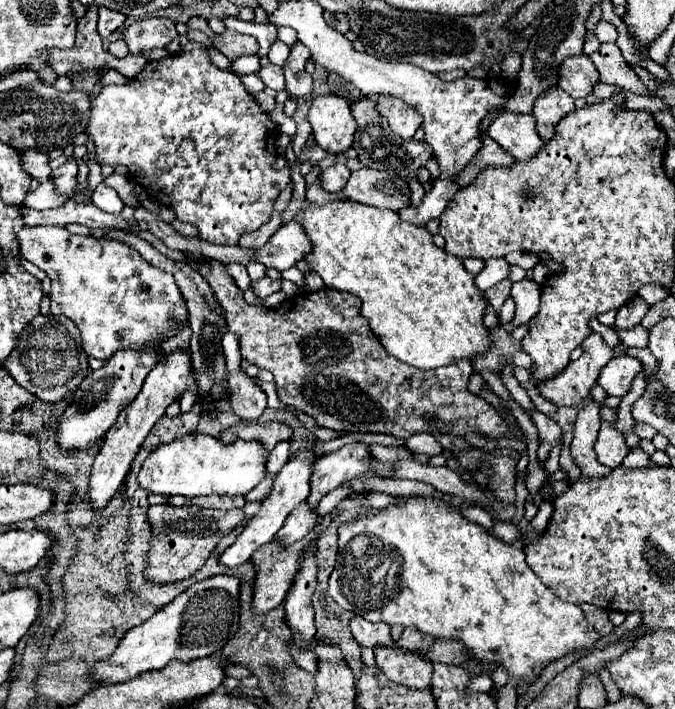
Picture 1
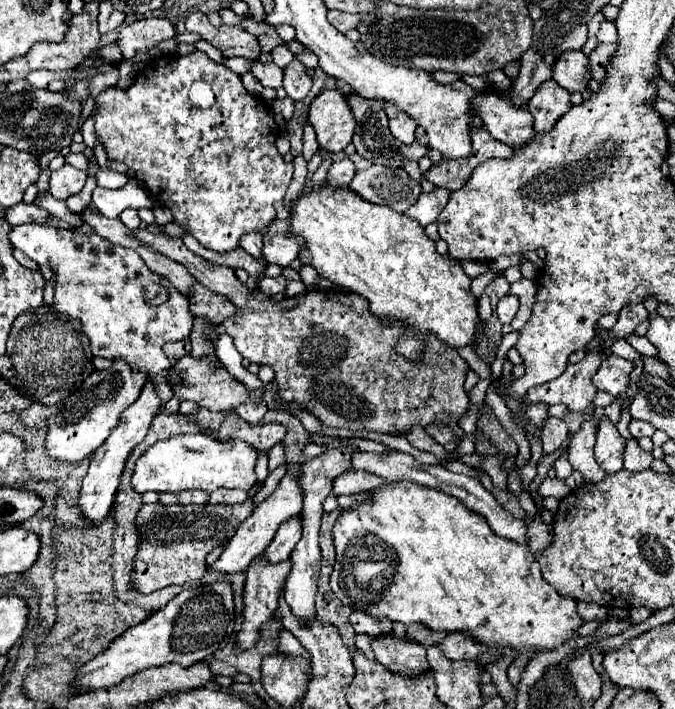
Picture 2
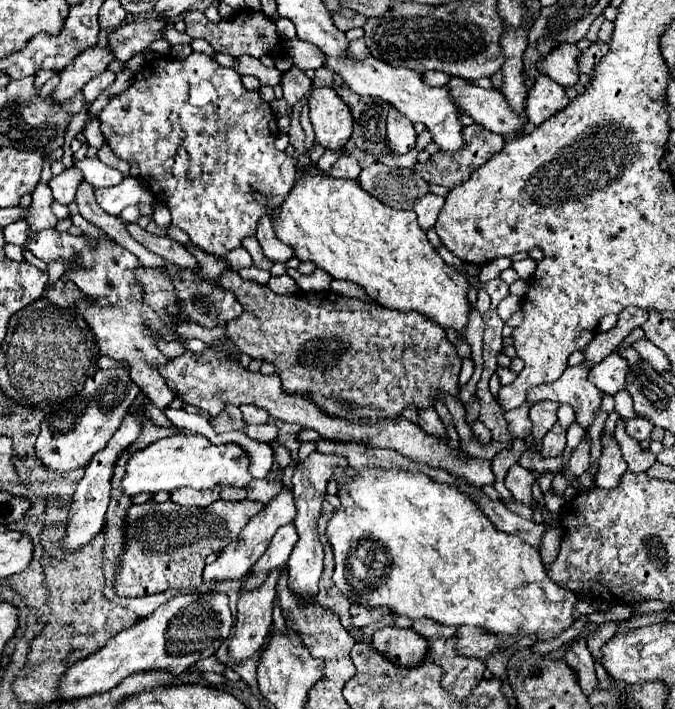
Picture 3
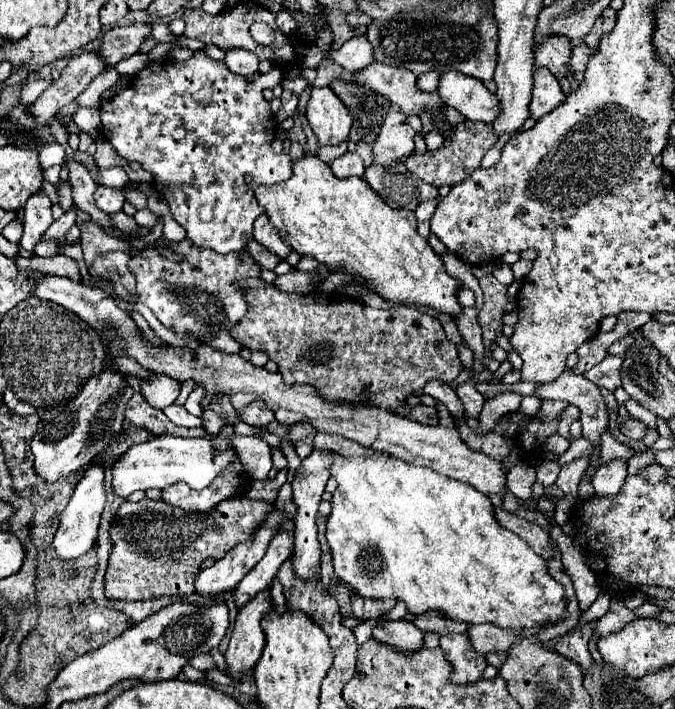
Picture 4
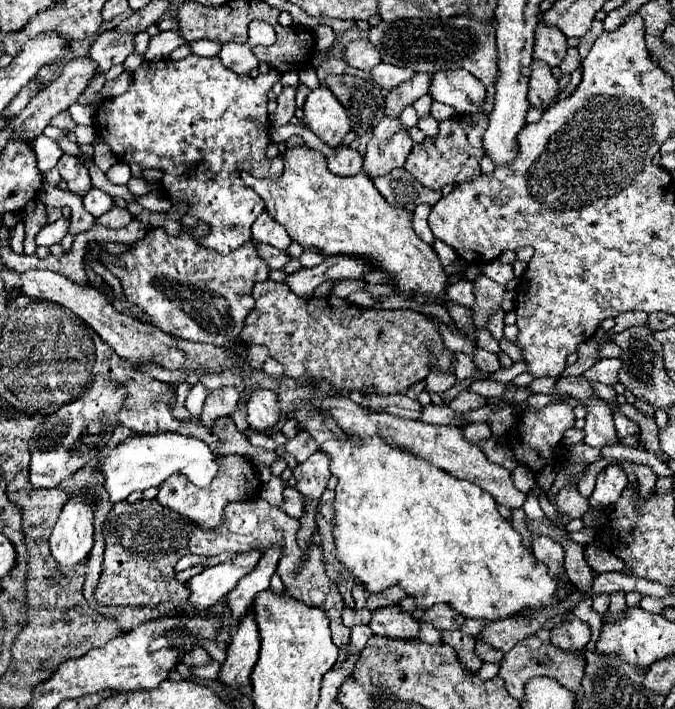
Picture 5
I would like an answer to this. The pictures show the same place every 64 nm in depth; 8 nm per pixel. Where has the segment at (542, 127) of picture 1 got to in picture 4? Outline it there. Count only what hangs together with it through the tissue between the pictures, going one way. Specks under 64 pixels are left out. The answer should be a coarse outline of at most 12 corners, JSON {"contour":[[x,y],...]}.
{"contour":[[546,68],[534,72],[530,118],[540,120],[566,100]]}

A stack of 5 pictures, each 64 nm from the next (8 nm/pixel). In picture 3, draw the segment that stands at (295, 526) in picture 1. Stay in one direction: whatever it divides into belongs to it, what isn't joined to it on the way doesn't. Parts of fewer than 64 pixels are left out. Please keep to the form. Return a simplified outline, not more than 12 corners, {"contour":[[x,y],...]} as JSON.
{"contour":[[292,522],[274,534],[242,590],[264,582],[270,570],[288,562],[298,534]]}

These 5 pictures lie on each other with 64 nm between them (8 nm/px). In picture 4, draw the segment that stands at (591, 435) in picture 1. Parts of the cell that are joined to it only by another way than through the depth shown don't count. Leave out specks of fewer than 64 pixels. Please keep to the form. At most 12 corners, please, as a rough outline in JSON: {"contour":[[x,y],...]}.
{"contour":[[588,456],[562,466],[558,488],[578,492],[578,482],[588,468]]}

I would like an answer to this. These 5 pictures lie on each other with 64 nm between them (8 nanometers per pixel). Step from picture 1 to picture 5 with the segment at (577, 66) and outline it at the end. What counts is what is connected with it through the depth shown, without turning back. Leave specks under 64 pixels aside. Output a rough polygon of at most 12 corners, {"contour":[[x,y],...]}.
{"contour":[[546,26],[536,28],[534,58],[560,66],[568,50],[566,36]]}

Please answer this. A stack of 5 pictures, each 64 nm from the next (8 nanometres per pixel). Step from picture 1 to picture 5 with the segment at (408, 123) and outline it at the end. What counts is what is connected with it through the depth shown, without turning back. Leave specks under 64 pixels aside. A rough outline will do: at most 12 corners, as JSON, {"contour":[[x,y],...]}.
{"contour":[[382,118],[364,172],[402,168],[414,142],[400,118]]}

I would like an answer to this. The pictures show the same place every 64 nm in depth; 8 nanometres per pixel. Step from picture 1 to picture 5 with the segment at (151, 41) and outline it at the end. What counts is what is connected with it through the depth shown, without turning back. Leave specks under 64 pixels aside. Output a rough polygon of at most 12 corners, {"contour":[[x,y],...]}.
{"contour":[[108,30],[88,56],[102,74],[134,52],[134,34]]}

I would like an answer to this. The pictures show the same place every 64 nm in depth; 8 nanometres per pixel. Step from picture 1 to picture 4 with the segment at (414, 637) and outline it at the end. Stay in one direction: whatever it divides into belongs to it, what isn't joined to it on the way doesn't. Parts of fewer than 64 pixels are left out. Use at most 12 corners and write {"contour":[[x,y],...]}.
{"contour":[[438,612],[414,618],[422,632],[438,636],[466,632],[468,624],[442,618]]}

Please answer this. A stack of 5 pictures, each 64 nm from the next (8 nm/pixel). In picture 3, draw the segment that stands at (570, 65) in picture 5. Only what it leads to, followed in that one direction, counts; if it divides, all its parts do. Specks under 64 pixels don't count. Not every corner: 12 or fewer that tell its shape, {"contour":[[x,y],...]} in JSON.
{"contour":[[594,42],[578,60],[580,72],[590,76],[592,68],[608,52],[608,44]]}

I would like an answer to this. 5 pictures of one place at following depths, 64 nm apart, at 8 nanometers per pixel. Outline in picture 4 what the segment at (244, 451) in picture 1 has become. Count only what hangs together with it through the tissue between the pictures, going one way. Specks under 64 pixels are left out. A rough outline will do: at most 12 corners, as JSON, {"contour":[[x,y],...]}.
{"contour":[[154,436],[114,466],[114,492],[202,490],[232,468],[234,448]]}

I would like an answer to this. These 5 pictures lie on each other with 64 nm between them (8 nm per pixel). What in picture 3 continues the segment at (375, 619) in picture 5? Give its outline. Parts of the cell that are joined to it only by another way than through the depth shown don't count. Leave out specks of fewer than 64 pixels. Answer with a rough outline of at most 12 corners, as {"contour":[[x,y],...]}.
{"contour":[[410,628],[376,630],[372,646],[404,668],[422,664],[428,642]]}

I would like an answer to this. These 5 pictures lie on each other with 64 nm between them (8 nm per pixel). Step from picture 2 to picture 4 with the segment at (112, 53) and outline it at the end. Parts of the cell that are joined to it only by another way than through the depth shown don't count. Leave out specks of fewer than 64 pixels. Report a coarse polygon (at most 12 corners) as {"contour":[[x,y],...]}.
{"contour":[[98,52],[72,56],[60,78],[32,102],[46,124],[106,68]]}

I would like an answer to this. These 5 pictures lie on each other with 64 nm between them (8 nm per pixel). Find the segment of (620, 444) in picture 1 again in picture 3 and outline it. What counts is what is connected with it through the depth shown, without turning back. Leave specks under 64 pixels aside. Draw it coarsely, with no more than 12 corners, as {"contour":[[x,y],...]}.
{"contour":[[602,432],[596,486],[616,488],[626,472],[620,444]]}

